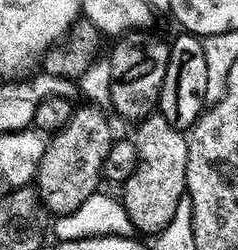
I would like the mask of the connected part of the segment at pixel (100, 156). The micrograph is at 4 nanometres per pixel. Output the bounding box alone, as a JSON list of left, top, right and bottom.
[33,102,113,216]

